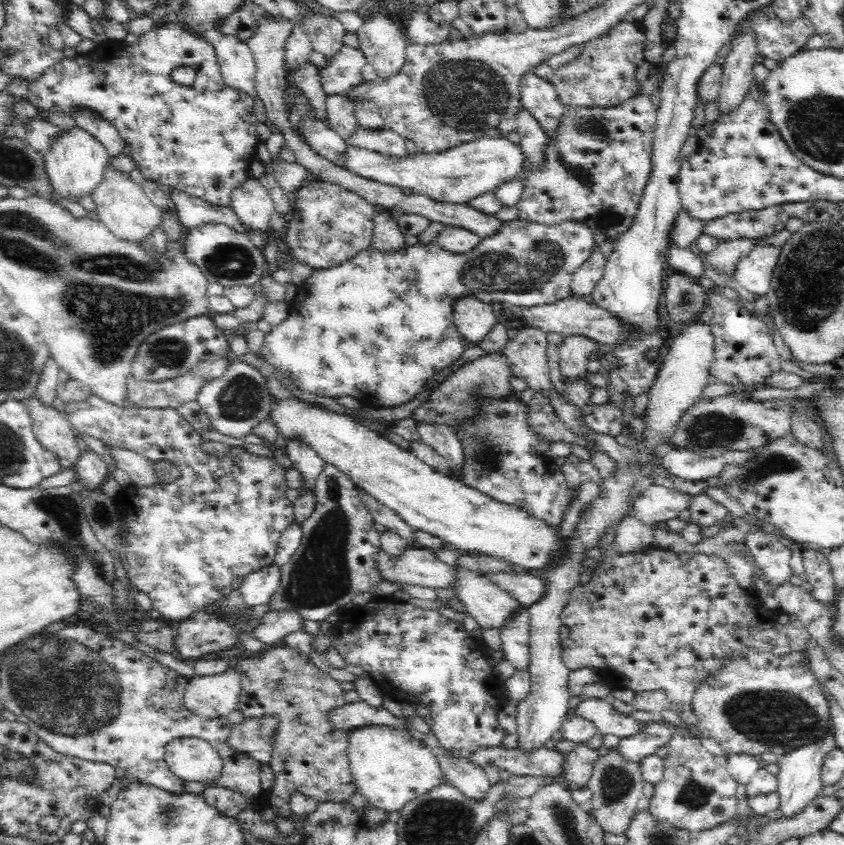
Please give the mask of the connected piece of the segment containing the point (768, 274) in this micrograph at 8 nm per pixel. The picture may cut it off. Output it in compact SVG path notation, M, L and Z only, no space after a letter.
M756 244L752 250L738 262L736 280L750 294L766 295L770 290L774 268L780 256L782 246Z

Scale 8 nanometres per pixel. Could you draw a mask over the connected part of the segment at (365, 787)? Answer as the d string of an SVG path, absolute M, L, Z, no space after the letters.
M362 726L352 729L348 737L350 742L346 751L354 784L368 804L386 814L400 812L408 802L447 782L435 754L406 730Z

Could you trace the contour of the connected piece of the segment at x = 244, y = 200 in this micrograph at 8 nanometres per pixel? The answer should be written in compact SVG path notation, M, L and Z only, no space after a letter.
M248 179L234 190L231 208L247 228L264 234L269 225L274 205L267 190L258 179Z

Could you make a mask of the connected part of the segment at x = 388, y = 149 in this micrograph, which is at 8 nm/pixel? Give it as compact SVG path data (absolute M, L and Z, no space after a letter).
M358 126L356 133L352 134L352 137L348 138L345 143L378 151L386 156L404 158L404 156L410 155L406 145L404 145L404 140L402 135L386 127L382 130L364 130Z

